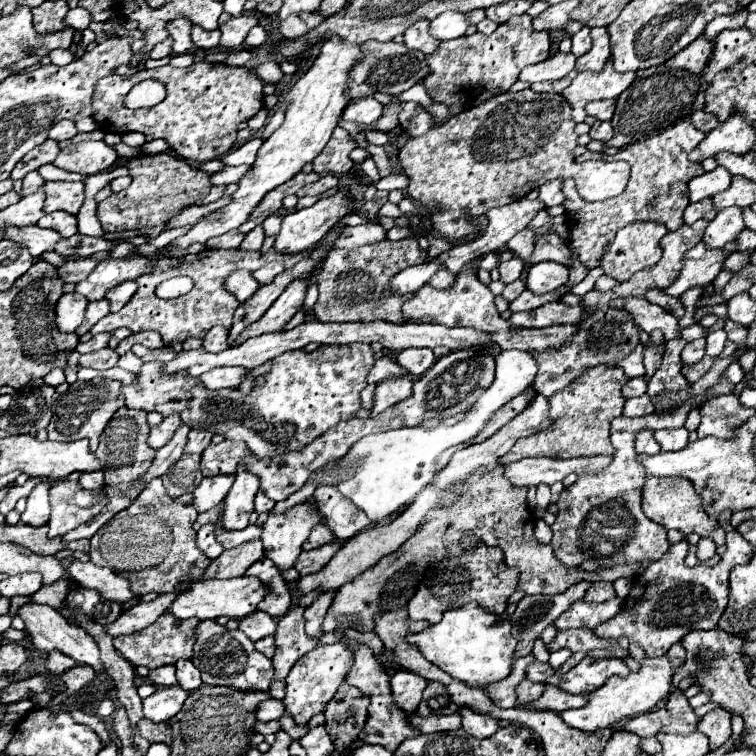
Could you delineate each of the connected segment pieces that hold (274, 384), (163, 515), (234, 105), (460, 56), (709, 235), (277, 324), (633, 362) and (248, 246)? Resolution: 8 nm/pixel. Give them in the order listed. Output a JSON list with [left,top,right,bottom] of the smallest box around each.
[[122,344,374,456],[88,478,210,596],[92,62,264,164],[424,14,550,118],[702,206,744,248],[234,280,308,346],[616,344,644,378],[240,224,264,250]]

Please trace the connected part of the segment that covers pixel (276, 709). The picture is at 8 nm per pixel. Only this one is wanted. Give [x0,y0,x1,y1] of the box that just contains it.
[256,698,284,722]

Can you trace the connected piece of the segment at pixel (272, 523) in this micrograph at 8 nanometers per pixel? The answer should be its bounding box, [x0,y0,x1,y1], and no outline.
[262,500,322,570]

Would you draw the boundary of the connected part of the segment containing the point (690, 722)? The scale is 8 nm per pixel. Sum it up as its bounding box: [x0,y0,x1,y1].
[624,690,700,738]

